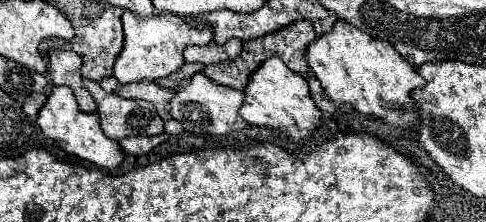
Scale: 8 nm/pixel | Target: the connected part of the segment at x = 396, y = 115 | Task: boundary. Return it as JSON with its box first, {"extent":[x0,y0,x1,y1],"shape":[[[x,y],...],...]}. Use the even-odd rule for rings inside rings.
{"extent":[306,20,424,132],"shape":[[[338,20],[332,32],[316,38],[308,46],[306,58],[330,100],[350,104],[362,114],[372,114],[390,126],[410,132],[414,132],[420,124],[410,92],[424,86],[424,80],[398,52],[394,52],[388,42],[376,40],[370,34]]]}

